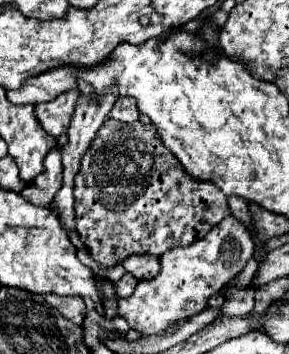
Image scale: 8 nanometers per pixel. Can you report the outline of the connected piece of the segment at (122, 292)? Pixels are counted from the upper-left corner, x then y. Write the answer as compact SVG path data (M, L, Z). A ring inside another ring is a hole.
M124 273L122 279L116 283L116 293L118 297L130 297L130 293L134 291L134 285L136 285L136 277L132 273Z

